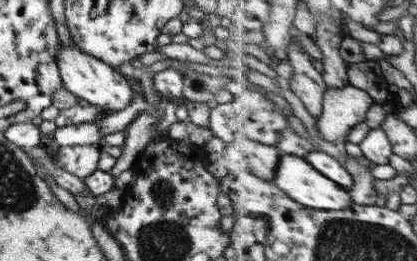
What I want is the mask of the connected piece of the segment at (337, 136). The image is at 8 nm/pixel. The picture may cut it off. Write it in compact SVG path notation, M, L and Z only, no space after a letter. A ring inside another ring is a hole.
M351 84L344 88L328 90L324 114L319 118L321 135L342 147L349 140L349 133L359 123L366 121L371 108L369 92Z

